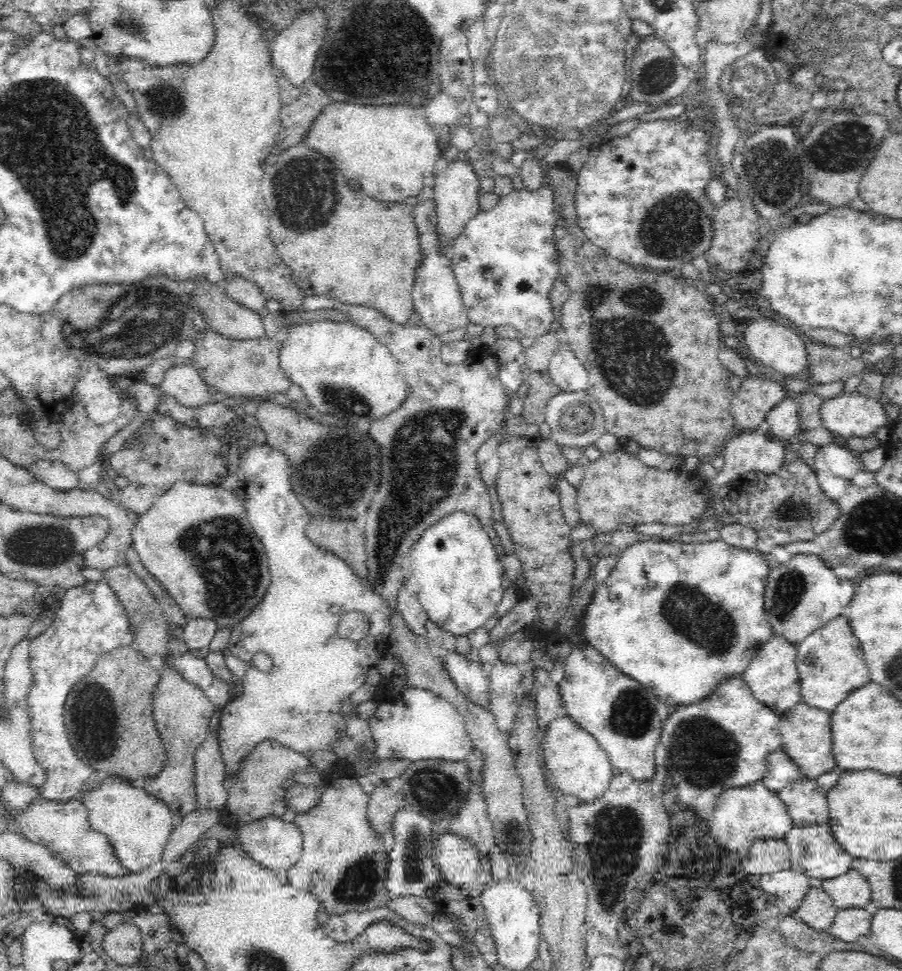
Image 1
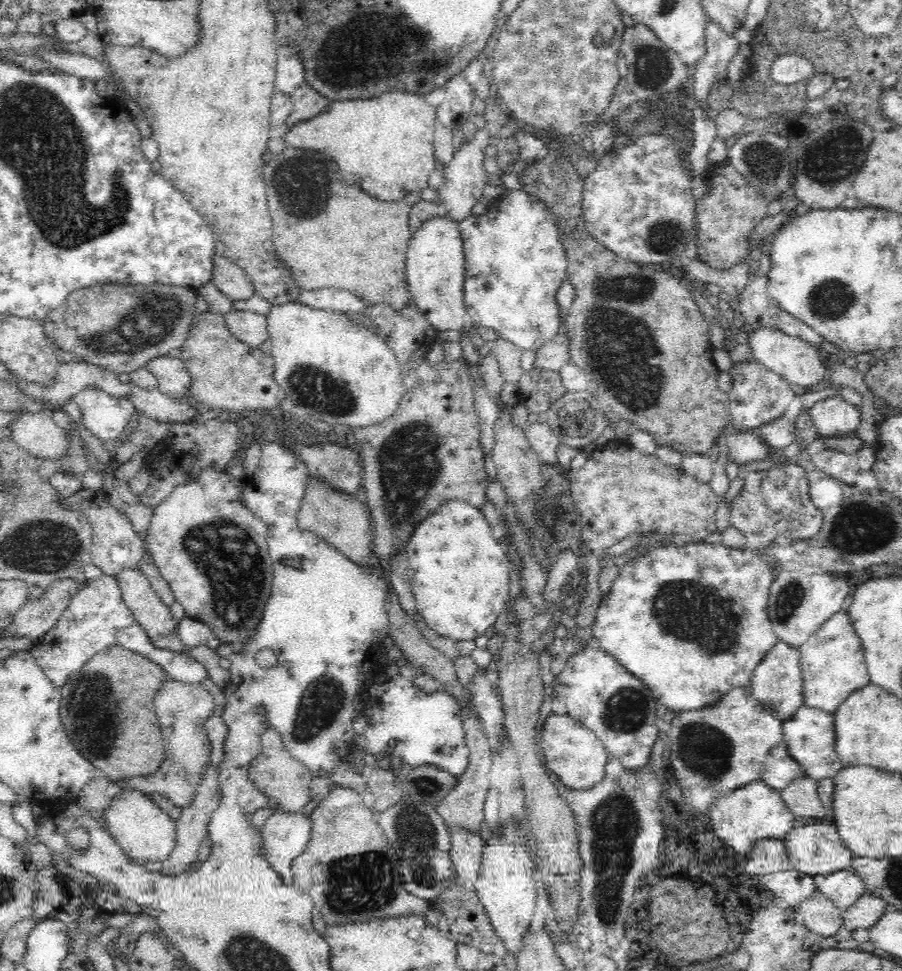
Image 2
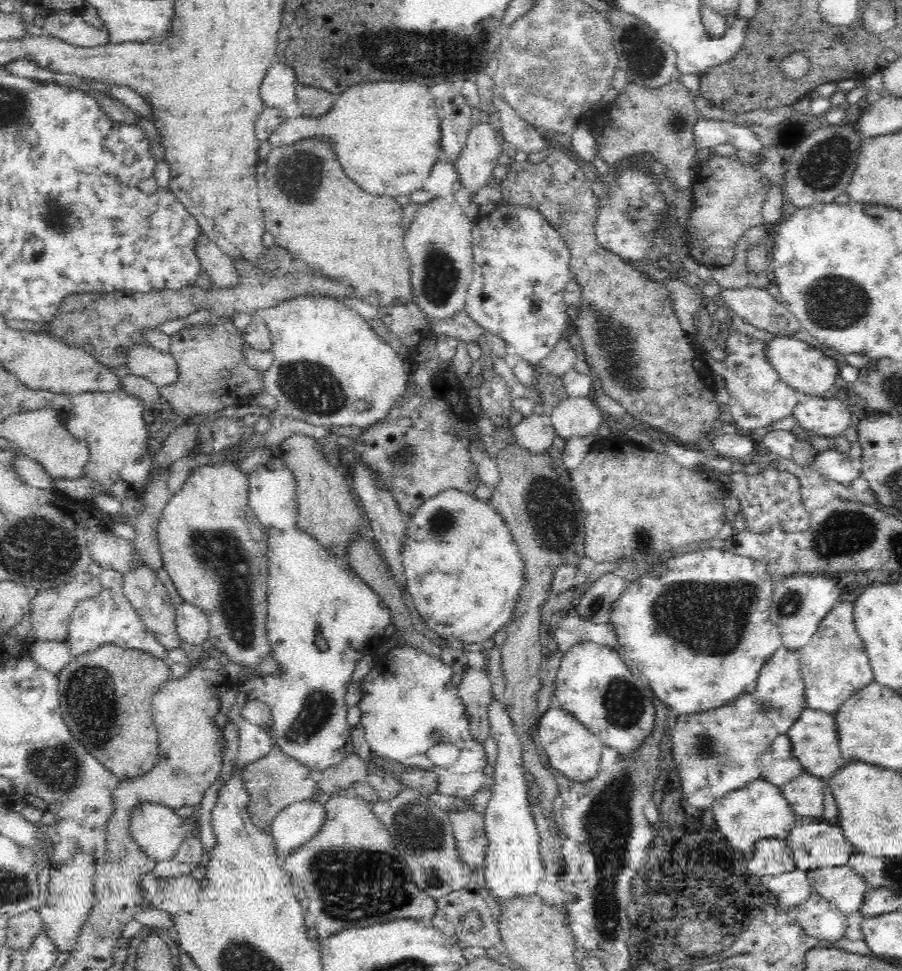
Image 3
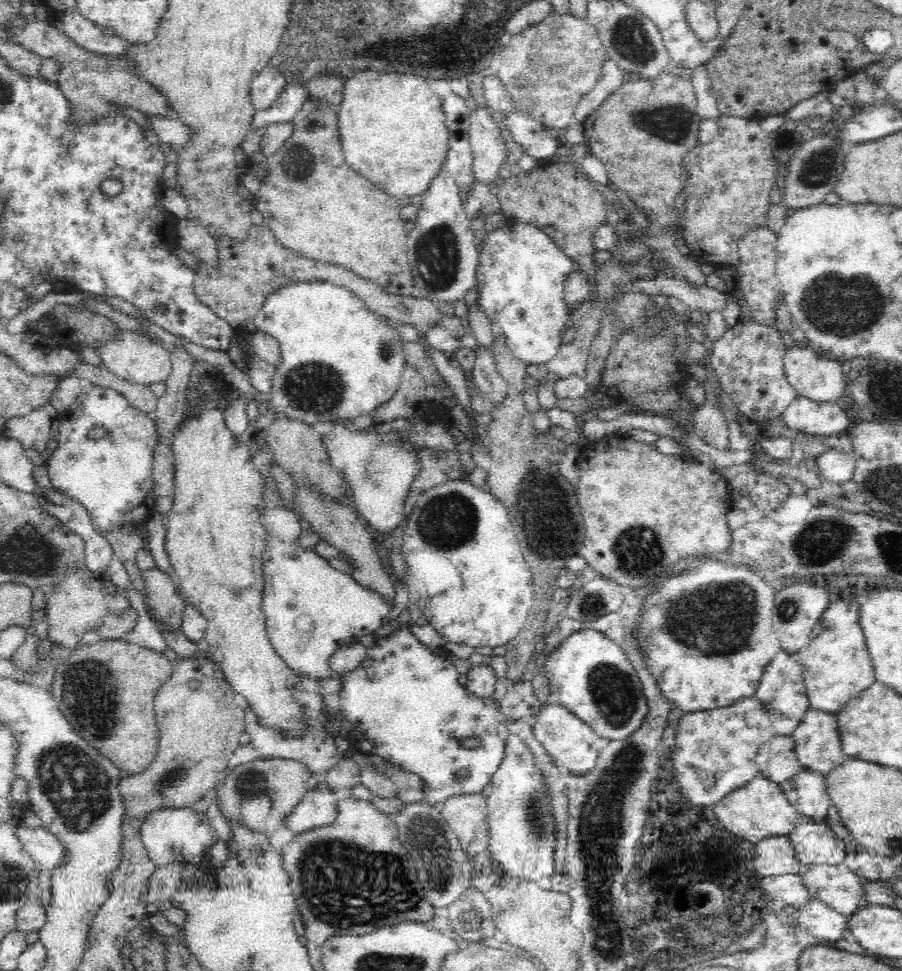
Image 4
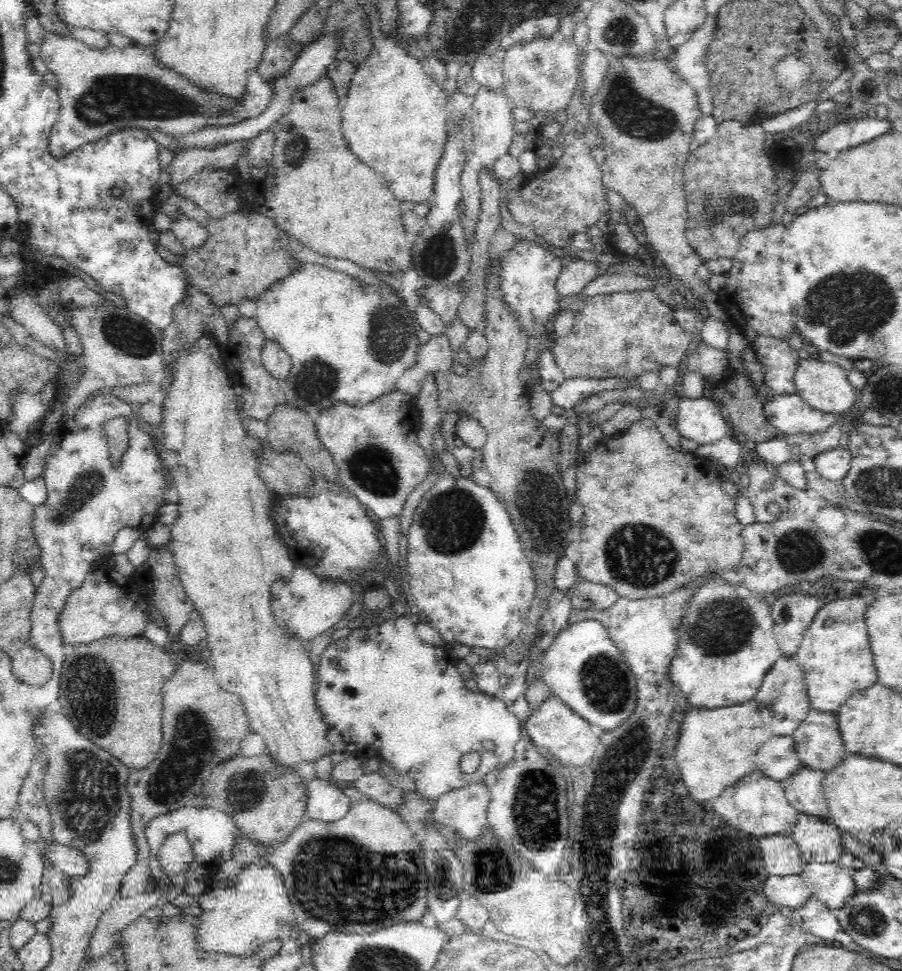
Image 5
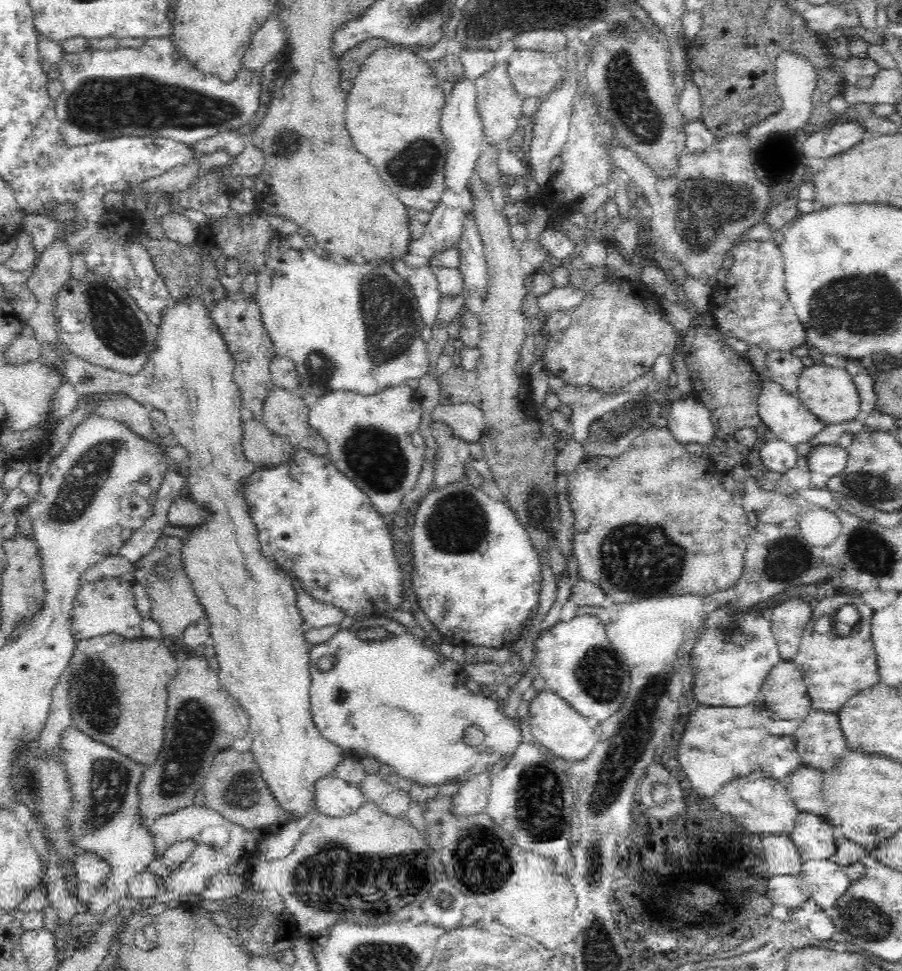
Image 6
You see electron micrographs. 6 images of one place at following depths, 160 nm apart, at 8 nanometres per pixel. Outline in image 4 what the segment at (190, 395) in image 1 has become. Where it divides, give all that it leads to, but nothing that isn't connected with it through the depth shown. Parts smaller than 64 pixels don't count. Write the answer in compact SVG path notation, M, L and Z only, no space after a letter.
M124 331L120 339L107 343L97 352L102 358L101 366L133 383L156 384L168 380L172 374L171 354L164 345L152 343L150 339L135 331Z

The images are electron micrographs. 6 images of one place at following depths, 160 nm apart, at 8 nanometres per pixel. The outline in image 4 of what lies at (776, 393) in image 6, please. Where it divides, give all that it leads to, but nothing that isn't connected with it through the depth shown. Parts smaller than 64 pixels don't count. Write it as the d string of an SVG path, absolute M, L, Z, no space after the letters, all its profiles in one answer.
M799 395L786 408L781 421L786 422L790 428L818 436L847 432L854 422L848 418L848 414L840 408L838 402L815 401Z

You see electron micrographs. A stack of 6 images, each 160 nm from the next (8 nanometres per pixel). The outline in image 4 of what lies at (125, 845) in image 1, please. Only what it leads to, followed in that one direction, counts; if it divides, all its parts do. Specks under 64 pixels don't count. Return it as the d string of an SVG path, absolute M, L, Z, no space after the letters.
M190 807L160 809L150 812L140 827L140 836L147 853L156 866L166 864L170 861L188 861L188 864L209 864L210 850L216 842L215 830L208 823L206 812L197 812Z

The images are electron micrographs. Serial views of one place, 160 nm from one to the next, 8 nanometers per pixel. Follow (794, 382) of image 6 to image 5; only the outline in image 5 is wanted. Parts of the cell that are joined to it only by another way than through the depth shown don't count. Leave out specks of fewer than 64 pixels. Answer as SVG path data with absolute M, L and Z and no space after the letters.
M758 334L750 344L747 344L748 346L737 354L737 358L739 358L741 372L745 372L749 376L759 402L764 405L768 402L768 398L796 393L793 374L799 357L798 352L790 346L789 342L784 338Z

